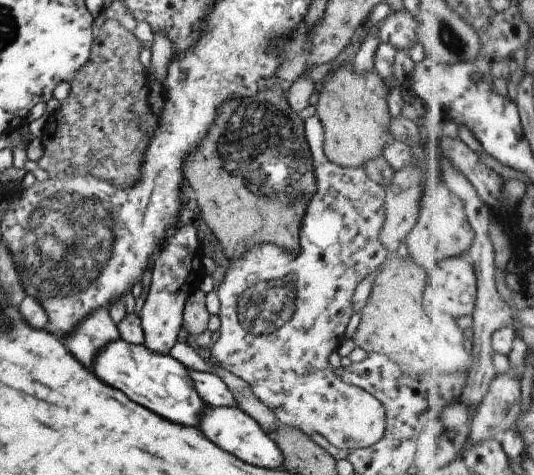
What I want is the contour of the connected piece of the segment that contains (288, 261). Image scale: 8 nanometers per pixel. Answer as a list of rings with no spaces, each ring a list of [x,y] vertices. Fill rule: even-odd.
[[[313,116],[303,122],[305,140],[309,147],[311,155],[313,174],[315,179],[315,194],[311,197],[309,204],[306,206],[301,226],[299,227],[299,248],[294,253],[284,254],[282,250],[276,250],[273,245],[257,245],[251,247],[248,253],[245,253],[240,259],[228,261],[228,270],[224,276],[216,293],[218,294],[218,302],[220,303],[220,311],[217,316],[220,319],[220,329],[218,340],[214,344],[210,344],[210,356],[218,362],[218,367],[234,374],[241,381],[246,382],[250,386],[251,392],[262,402],[273,414],[276,416],[278,423],[296,428],[304,435],[313,433],[320,434],[331,446],[340,449],[343,452],[353,449],[366,448],[372,446],[377,440],[382,438],[382,433],[385,429],[385,414],[382,404],[373,396],[370,396],[362,388],[357,388],[355,385],[348,385],[342,383],[338,376],[338,372],[333,370],[328,364],[328,356],[335,352],[341,341],[345,338],[344,333],[346,326],[353,314],[352,310],[352,295],[356,285],[365,276],[372,273],[378,268],[383,260],[388,256],[388,252],[382,244],[380,244],[380,228],[382,228],[382,221],[384,220],[384,198],[385,187],[368,179],[362,168],[350,170],[348,167],[340,167],[335,163],[329,162],[323,154],[323,137],[324,130],[321,123]]]

